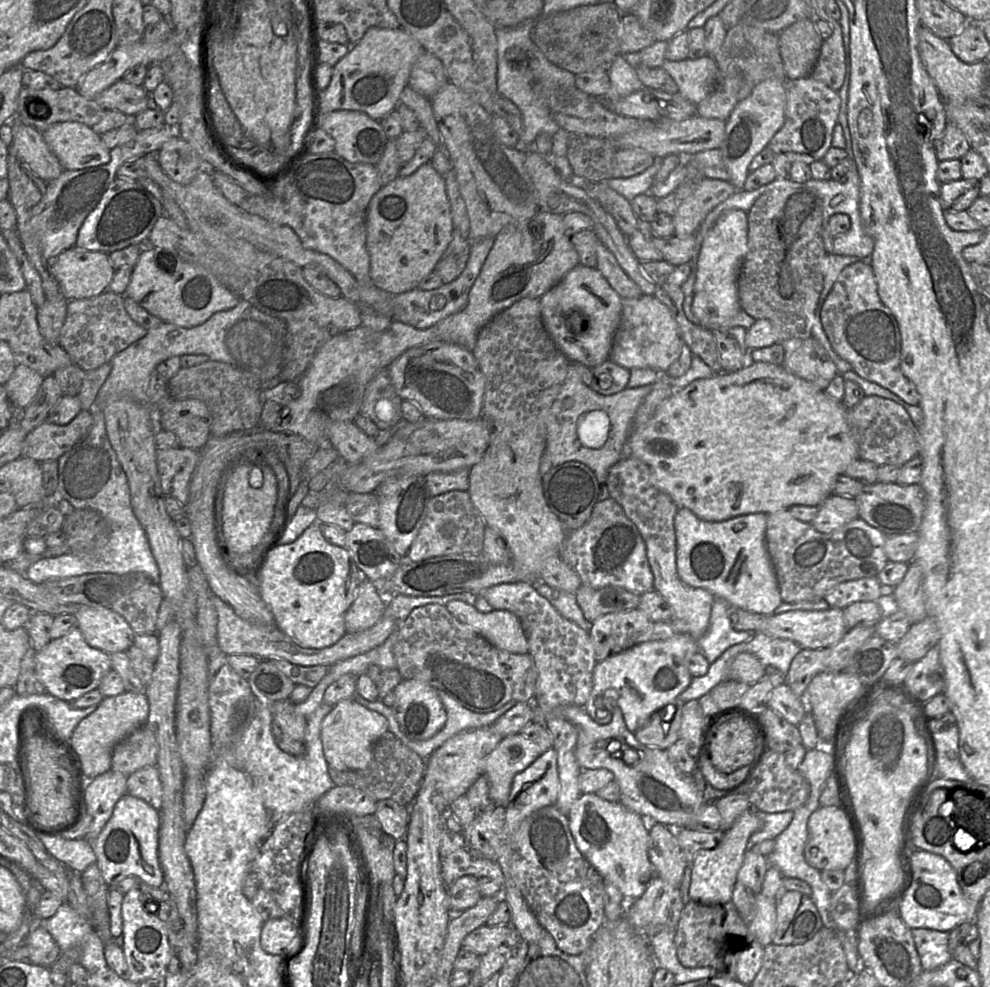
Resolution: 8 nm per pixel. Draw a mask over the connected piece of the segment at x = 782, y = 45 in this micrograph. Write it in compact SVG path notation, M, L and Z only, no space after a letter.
M801 19L778 33L779 51L787 80L808 77L823 42L813 19Z

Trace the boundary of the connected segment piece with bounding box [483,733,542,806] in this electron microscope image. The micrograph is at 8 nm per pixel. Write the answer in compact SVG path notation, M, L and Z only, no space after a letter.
M520 733L504 737L485 762L489 796L494 805L505 806L514 776L526 769L540 754L537 744Z

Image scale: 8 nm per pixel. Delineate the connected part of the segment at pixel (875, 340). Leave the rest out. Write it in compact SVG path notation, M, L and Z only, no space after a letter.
M854 262L841 271L822 305L820 319L832 349L852 366L854 372L861 378L888 389L906 403L919 405L920 395L915 385L900 368L902 339L898 322L879 297L877 282L869 263Z

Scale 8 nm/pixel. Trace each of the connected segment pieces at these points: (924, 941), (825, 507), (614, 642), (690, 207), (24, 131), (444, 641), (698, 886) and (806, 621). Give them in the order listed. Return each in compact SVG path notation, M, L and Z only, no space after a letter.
M913 928L911 932L923 970L938 969L952 959L948 948L949 932L928 928Z
M830 495L818 507L816 517L810 522L819 532L832 532L858 518L854 497Z
M638 608L605 614L592 622L588 633L594 647L597 662L603 661L609 656L618 654L637 644L647 641L665 640L676 634L671 626L671 620L653 622Z
M705 177L672 216L674 236L686 238L696 233L705 216L736 192L734 185L727 180Z
M11 119L9 123L12 129L9 151L46 183L57 178L64 168L47 146L42 133L17 119Z
M445 605L414 608L398 631L393 653L403 679L425 682L474 712L492 712L510 701L529 702L535 697L537 669L532 657L495 647L459 622Z
M751 808L741 814L724 831L721 842L712 849L701 849L693 855L690 862L691 881L688 889L690 900L703 904L724 904L731 901L737 874L741 868L746 850L750 847L749 837L761 827L761 820L756 810Z
M830 607L828 610L794 610L767 615L767 628L760 630L771 637L785 638L797 643L801 649L819 649L839 642L848 632L843 610Z

